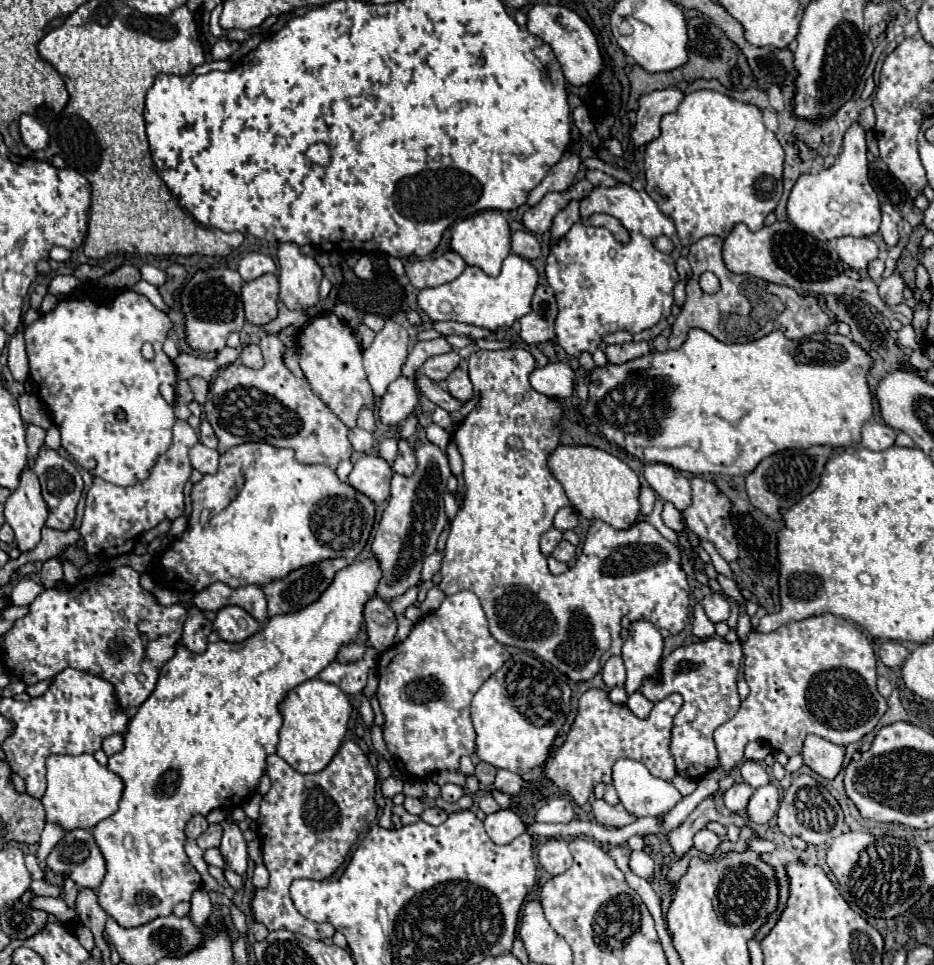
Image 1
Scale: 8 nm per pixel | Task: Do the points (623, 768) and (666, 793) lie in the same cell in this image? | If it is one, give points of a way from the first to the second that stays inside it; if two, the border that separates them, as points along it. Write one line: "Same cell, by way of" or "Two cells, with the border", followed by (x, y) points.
Same cell, by way of (645, 784)

